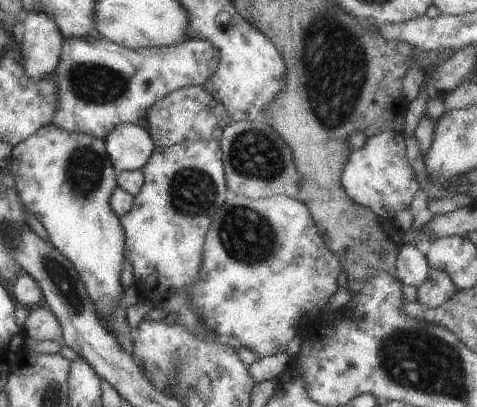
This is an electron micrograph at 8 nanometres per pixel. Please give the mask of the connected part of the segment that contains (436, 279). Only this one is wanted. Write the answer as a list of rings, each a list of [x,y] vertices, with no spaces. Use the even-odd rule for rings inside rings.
[[[431,269],[428,278],[417,286],[416,302],[426,308],[435,309],[444,304],[456,291],[447,272]]]

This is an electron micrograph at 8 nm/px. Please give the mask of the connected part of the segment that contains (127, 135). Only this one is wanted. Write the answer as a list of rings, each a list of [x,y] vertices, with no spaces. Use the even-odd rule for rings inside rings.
[[[138,123],[115,126],[104,140],[117,173],[141,169],[156,147],[150,133]]]

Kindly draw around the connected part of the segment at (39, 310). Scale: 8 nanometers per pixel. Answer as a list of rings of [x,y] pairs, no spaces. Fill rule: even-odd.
[[[44,304],[31,309],[28,318],[24,321],[24,336],[35,341],[62,340],[61,322],[56,315]]]

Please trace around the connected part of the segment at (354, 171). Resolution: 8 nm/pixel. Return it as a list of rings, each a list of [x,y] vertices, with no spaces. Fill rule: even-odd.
[[[391,130],[367,138],[362,148],[348,155],[342,167],[341,185],[350,200],[368,207],[381,218],[394,218],[409,208],[420,188],[415,170],[407,159],[405,135]]]

